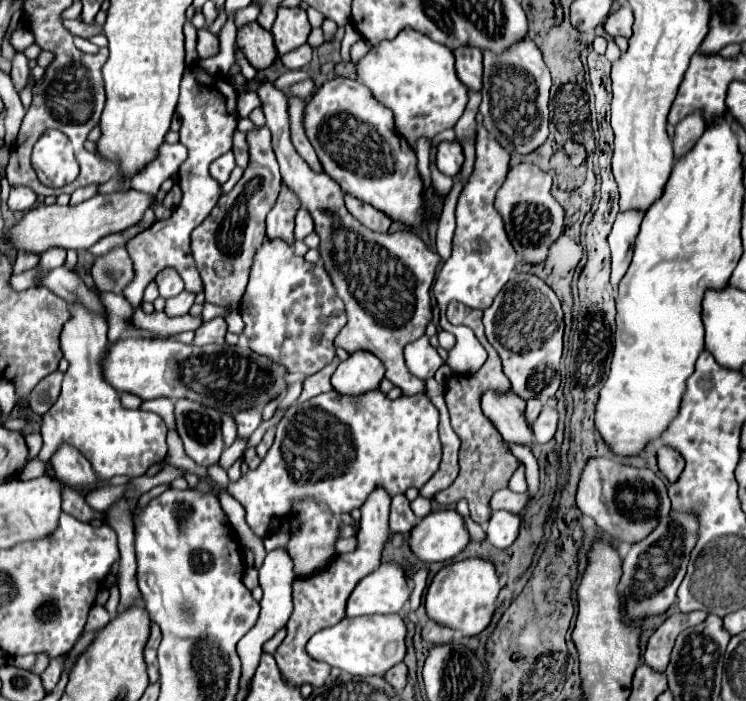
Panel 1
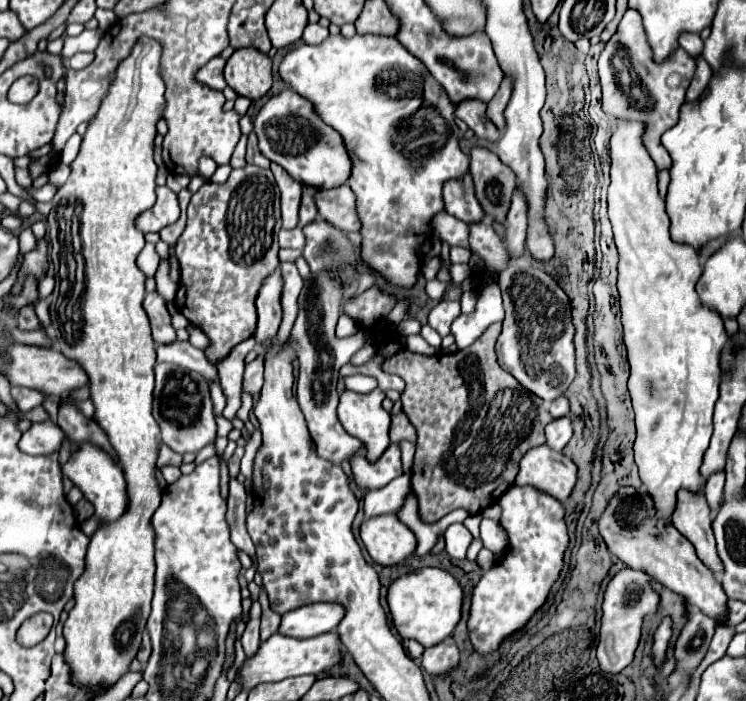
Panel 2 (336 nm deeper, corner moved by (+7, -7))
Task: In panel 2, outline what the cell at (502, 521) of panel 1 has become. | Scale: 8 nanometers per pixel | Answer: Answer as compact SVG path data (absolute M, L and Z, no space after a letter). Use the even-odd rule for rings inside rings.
M454 523L444 531L444 539L446 539L446 553L454 559L464 559L466 551L472 543L472 535L470 531L462 525L462 523Z

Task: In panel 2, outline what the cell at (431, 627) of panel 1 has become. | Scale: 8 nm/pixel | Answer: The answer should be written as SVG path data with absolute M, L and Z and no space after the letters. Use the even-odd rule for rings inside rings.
M442 641L434 647L428 647L422 655L422 667L430 677L446 675L456 669L460 663L458 647L452 641Z

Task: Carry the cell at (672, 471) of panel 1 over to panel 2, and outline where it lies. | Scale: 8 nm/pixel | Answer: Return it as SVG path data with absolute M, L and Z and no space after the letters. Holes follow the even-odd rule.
M680 491L676 511L672 515L672 525L694 545L698 559L710 571L722 573L722 561L718 559L712 533L710 507L704 499L704 493L692 495L690 491Z

